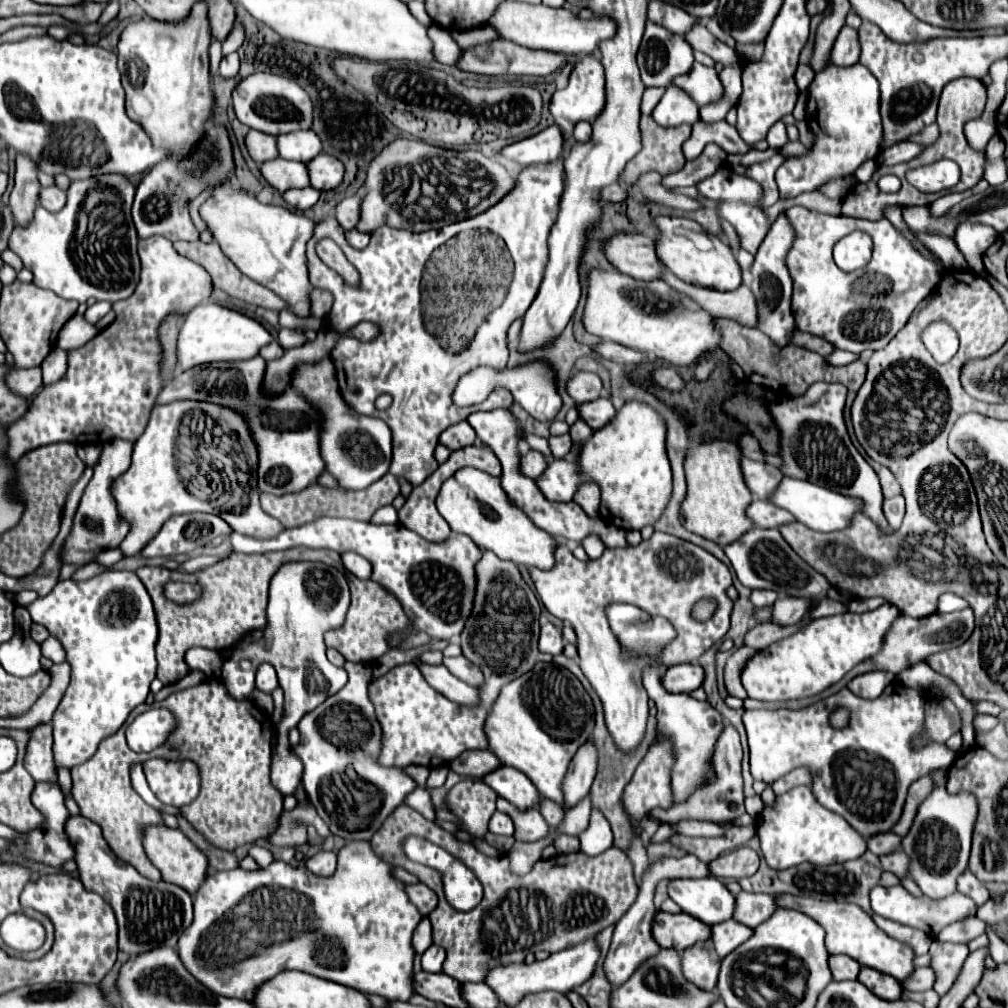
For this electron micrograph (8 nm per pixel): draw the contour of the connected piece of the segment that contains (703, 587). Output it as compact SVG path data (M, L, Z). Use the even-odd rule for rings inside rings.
M653 532L649 540L643 540L635 548L605 548L597 560L577 560L565 544L557 544L557 564L551 570L529 568L535 590L545 608L559 620L569 620L577 638L579 666L605 708L605 722L621 750L635 748L647 724L647 696L641 684L641 660L625 660L621 656L621 644L605 620L605 608L613 602L633 604L651 616L667 618L677 628L677 640L667 644L661 652L661 666L669 668L697 660L705 650L719 642L729 630L729 616L733 602L727 596L727 588L733 584L729 568L707 550L669 536L665 532ZM701 598L715 598L719 608L707 622L691 618L691 608Z

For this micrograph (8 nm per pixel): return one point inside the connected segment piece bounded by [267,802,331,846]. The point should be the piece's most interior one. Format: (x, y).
(291, 825)

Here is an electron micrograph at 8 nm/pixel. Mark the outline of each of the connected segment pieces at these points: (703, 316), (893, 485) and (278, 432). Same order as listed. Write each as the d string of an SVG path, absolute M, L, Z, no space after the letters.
M595 268L589 272L583 326L601 340L613 340L627 348L653 354L675 366L695 364L703 352L719 344L719 332L713 328L711 314L699 308L697 302L661 280L633 280L617 270Z
M869 460L869 464L873 466L873 470L879 474L879 480L881 480L881 488L883 488L883 496L885 498L891 498L891 496L897 496L901 494L901 488L899 488L899 482L893 478L893 474L889 472L889 468Z
M255 356L245 362L217 362L195 366L175 376L157 396L157 404L169 404L175 400L197 400L239 412L241 416L245 416L245 420L249 420L249 430L253 432L253 440L257 440L259 492L299 492L311 482L315 482L317 476L325 470L325 462L319 456L321 414L315 412L307 404L307 400L293 390L281 392L277 400L265 400L265 396L261 396L263 372L265 360L261 356Z

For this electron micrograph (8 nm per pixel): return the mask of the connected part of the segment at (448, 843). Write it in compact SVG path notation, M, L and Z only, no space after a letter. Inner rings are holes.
M401 804L385 820L385 824L371 838L371 846L385 862L405 868L439 896L437 908L429 914L433 924L433 942L443 946L447 952L443 972L459 982L483 982L493 966L523 962L527 952L559 952L583 944L583 940L589 940L589 936L597 936L601 930L621 920L621 916L637 898L633 864L627 854L615 846L593 858L575 852L557 854L549 860L537 860L527 876L517 876L511 872L507 856L491 858L479 852L473 842L457 842L449 832L441 830L433 822L427 822L407 804ZM409 836L421 836L467 864L467 868L483 884L485 894L481 904L477 904L471 912L457 912L445 900L441 874L433 868L415 866L415 862L407 860L403 852L403 840ZM531 896L539 898L535 906Z

